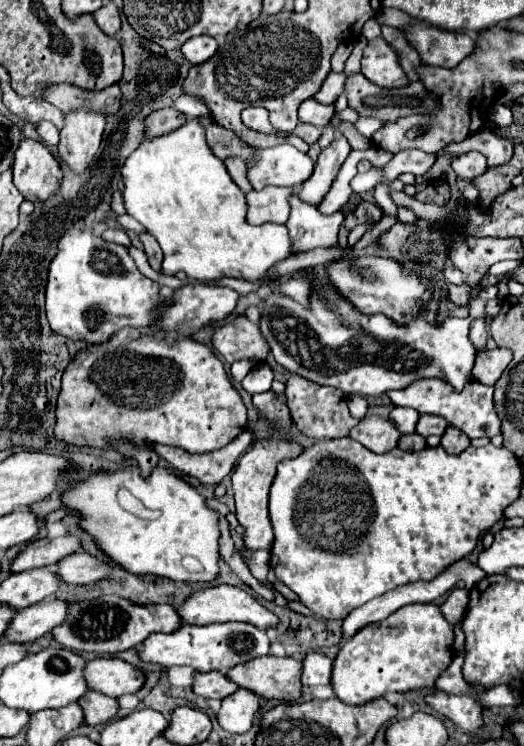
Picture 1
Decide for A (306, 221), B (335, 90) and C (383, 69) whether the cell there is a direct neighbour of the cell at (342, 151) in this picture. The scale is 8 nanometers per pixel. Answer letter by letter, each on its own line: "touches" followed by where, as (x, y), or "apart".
A: touches (305, 200)
B: apart
C: apart

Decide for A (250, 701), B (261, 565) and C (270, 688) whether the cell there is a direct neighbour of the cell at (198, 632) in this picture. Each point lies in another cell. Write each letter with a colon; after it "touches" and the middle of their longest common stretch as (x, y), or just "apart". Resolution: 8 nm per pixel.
A: apart
B: apart
C: touches (249, 659)

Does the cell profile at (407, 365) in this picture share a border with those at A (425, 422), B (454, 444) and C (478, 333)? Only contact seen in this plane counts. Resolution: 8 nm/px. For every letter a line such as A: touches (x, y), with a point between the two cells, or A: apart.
A: apart
B: apart
C: touches (469, 338)

